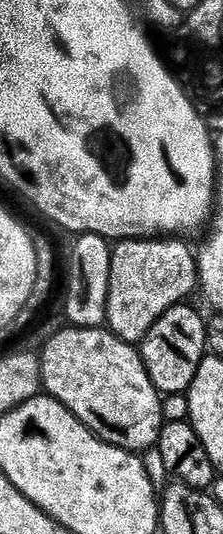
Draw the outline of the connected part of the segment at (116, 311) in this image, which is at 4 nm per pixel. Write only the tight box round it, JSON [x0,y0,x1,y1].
[106,237,199,344]

